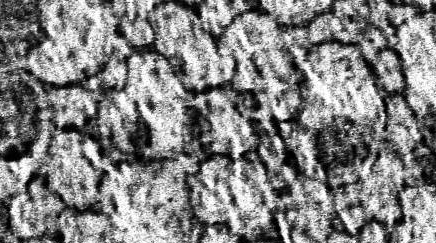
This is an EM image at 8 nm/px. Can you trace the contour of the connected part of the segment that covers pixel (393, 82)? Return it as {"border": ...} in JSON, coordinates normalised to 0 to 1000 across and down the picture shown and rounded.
{"border":[[[872,206],[858,263],[853,263],[853,305],[862,346],[885,379],[885,387],[908,387],[927,370],[927,329],[922,329],[922,288],[913,263],[913,230],[899,206]]]}

